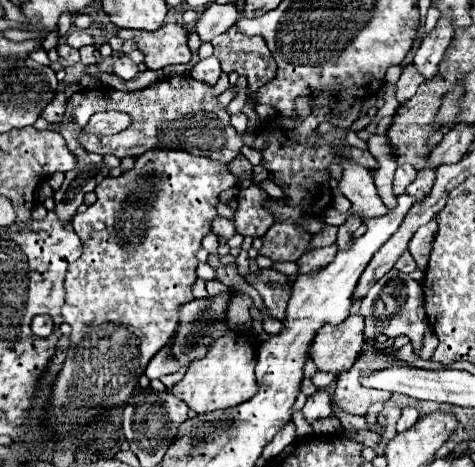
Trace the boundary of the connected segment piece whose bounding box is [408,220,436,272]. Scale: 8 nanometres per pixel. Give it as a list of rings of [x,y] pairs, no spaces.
[[[430,220],[426,226],[422,226],[422,228],[416,230],[416,234],[412,236],[412,240],[410,240],[410,244],[408,244],[408,252],[410,252],[412,258],[416,260],[418,272],[426,272],[428,256],[430,256],[430,252],[432,252],[434,232],[436,232],[436,220]]]

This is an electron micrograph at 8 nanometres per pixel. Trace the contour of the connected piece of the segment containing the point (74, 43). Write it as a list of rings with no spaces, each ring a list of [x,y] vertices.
[[[74,30],[68,34],[66,42],[72,46],[72,48],[82,48],[82,46],[88,46],[88,44],[94,44],[94,36],[86,30]]]

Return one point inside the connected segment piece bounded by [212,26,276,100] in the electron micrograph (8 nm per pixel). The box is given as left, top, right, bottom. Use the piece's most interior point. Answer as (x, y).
(247, 56)

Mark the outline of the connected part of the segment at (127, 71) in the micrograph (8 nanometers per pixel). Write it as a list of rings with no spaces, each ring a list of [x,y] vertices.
[[[118,54],[114,64],[112,64],[112,70],[116,76],[124,78],[124,80],[132,80],[136,74],[138,74],[138,66],[126,56],[126,54]]]

